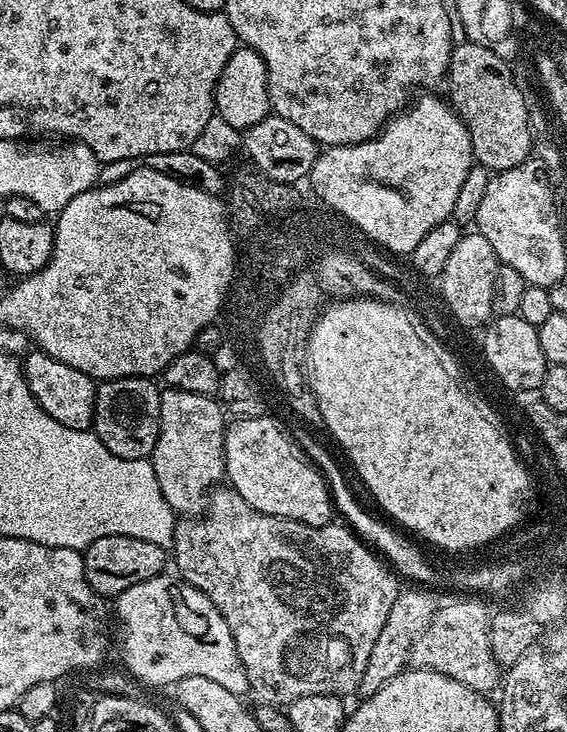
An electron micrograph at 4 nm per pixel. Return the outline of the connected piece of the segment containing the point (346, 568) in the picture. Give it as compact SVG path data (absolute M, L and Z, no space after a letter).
M220 486L209 495L208 507L199 518L184 518L176 525L170 549L171 555L176 555L175 571L182 577L183 583L202 590L202 594L206 594L206 598L214 602L222 618L226 618L226 626L230 626L230 634L238 650L238 658L246 670L248 687L264 699L261 701L265 705L287 706L296 699L307 696L348 698L351 692L359 693L366 662L370 662L370 650L374 650L374 642L378 642L378 634L382 634L382 626L386 626L386 618L390 618L390 606L394 606L394 602L401 594L402 585L399 584L401 581L397 573L352 528L339 523L306 526L302 522L262 514L262 510L254 510L254 506L250 506L250 502L246 502L246 498L242 498L242 494L238 494L231 486Z

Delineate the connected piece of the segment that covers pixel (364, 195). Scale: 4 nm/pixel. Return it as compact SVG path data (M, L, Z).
M424 94L398 116L393 116L380 131L379 136L361 144L328 146L317 155L316 166L310 177L311 191L323 203L345 216L353 229L359 229L374 243L389 253L397 249L418 246L434 226L452 219L454 202L458 202L458 190L466 182L466 174L474 167L470 134L460 113L447 99L439 100L436 94Z

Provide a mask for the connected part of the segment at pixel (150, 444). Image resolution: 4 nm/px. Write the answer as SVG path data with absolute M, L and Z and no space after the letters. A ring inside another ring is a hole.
M123 376L97 383L91 431L104 443L106 450L110 450L110 454L127 460L146 460L152 456L159 440L161 394L161 389L152 383L147 376Z

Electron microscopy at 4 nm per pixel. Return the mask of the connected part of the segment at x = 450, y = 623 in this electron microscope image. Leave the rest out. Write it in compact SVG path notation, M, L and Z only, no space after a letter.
M466 599L470 600L456 600L445 608L435 609L432 621L418 642L414 642L408 662L412 668L446 674L446 678L454 678L454 682L462 682L462 686L470 686L470 690L492 694L501 687L502 669L490 650L490 608L480 601L483 599Z

